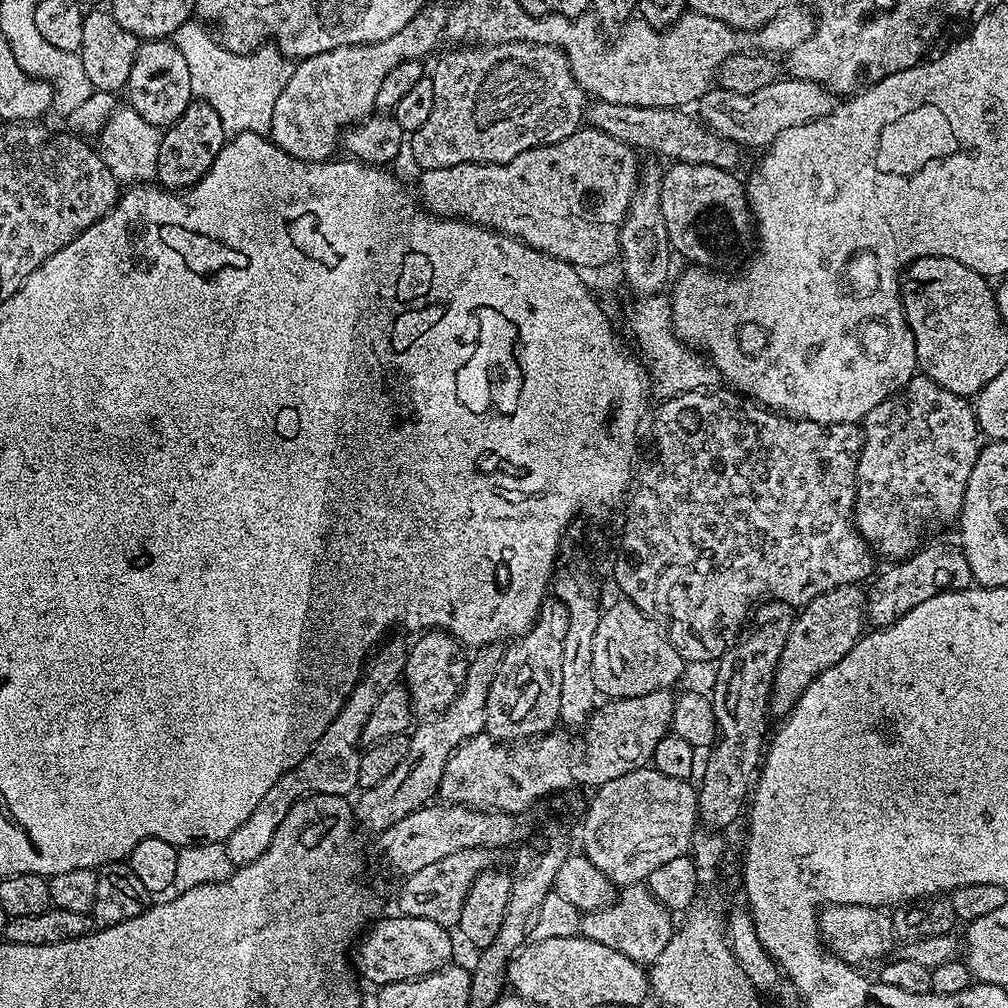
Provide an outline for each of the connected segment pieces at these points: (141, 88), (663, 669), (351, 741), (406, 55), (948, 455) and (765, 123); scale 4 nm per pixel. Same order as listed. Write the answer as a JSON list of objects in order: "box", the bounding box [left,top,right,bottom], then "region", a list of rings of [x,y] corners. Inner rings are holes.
[{"box":[127,39,194,129],"region":[[[171,39],[146,40],[141,43],[134,58],[134,67],[130,69],[127,96],[131,108],[158,129],[166,129],[182,118],[186,106],[190,106],[194,97],[186,58],[182,58],[178,46],[174,46]]]},{"box":[594,598,686,700],"region":[[[620,598],[620,601],[618,601],[617,604],[612,604],[609,608],[607,605],[607,607],[601,611],[598,630],[594,630],[594,686],[601,697],[621,700],[622,698],[638,698],[642,694],[650,694],[651,692],[671,689],[673,687],[671,684],[679,682],[680,675],[683,674],[684,668],[686,668],[686,661],[680,657],[677,648],[668,641],[667,632],[665,632],[652,617],[647,616],[642,610],[638,610],[638,606],[632,603],[631,600]]]},{"box":[226,650,408,866],"region":[[[404,650],[379,651],[373,651],[369,655],[360,673],[360,680],[346,698],[340,713],[330,722],[330,726],[326,726],[322,738],[318,738],[310,754],[306,754],[306,758],[302,758],[298,766],[282,774],[282,778],[278,778],[278,782],[274,782],[274,786],[270,786],[269,792],[262,797],[262,802],[258,802],[254,814],[250,814],[250,818],[246,818],[246,822],[242,822],[242,826],[238,826],[238,830],[234,830],[234,834],[228,836],[226,841],[228,858],[234,866],[254,862],[254,858],[258,858],[265,852],[274,838],[274,830],[282,826],[282,818],[286,818],[290,806],[294,806],[303,796],[334,794],[348,798],[351,797],[352,791],[355,793],[360,788],[358,766],[362,726],[366,726],[366,718],[370,718],[378,698],[382,698],[382,694],[386,694],[386,690],[394,687],[403,677],[408,657],[407,651]]]},{"box":[270,3,449,162],"region":[[[425,3],[424,9],[402,30],[373,44],[338,46],[322,54],[299,61],[290,74],[290,82],[274,102],[270,139],[286,154],[306,162],[330,160],[337,155],[342,133],[365,117],[373,115],[378,90],[393,66],[407,60],[420,60],[444,36],[449,5]]]},{"box":[852,374,982,562],"region":[[[917,374],[911,382],[895,392],[886,402],[878,402],[870,414],[866,414],[862,421],[862,435],[864,444],[860,447],[858,466],[856,467],[856,501],[852,507],[852,519],[856,521],[856,529],[860,531],[860,537],[868,543],[877,557],[885,556],[885,561],[899,562],[912,555],[917,548],[921,547],[925,539],[924,528],[940,528],[957,519],[962,510],[962,502],[966,494],[966,482],[970,482],[970,470],[974,470],[974,462],[978,458],[982,447],[982,433],[976,423],[976,414],[973,405],[963,396],[956,396],[950,390],[946,390],[934,382],[930,377]]]},{"box":[698,78,837,150],"region":[[[778,78],[755,94],[734,94],[722,87],[710,90],[698,101],[698,116],[713,132],[739,144],[741,149],[763,150],[774,142],[774,138],[778,138],[778,134],[782,134],[782,130],[814,122],[830,114],[837,103],[837,97],[821,84],[809,80]]]}]

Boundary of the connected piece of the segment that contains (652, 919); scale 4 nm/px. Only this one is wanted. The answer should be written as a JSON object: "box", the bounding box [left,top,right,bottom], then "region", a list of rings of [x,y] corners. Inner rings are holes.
{"box":[580,883,674,966],"region":[[[647,883],[630,884],[617,895],[616,901],[610,906],[583,913],[580,932],[594,942],[602,942],[602,946],[610,946],[610,950],[626,954],[626,958],[634,962],[650,966],[656,961],[656,956],[666,946],[666,942],[670,942],[674,931],[672,920],[673,913],[654,898]]]}

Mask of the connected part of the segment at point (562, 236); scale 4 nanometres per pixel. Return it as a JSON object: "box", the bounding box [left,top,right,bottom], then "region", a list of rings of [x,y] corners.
{"box":[418,126,642,268],"region":[[[581,126],[577,132],[570,134],[570,138],[562,138],[562,142],[557,144],[543,144],[537,148],[526,150],[518,154],[505,164],[459,164],[458,166],[442,166],[441,168],[425,168],[419,174],[420,192],[418,191],[418,200],[427,211],[433,216],[438,216],[446,220],[466,220],[469,224],[481,224],[484,228],[492,228],[495,232],[504,232],[508,236],[513,236],[515,240],[520,240],[528,244],[534,250],[550,254],[559,260],[565,260],[573,268],[578,266],[602,266],[604,263],[615,261],[620,255],[620,231],[622,222],[628,213],[630,198],[636,189],[636,182],[640,175],[642,167],[638,159],[637,149],[630,144],[618,142],[618,138],[610,138],[610,134],[602,134],[602,130]]]}

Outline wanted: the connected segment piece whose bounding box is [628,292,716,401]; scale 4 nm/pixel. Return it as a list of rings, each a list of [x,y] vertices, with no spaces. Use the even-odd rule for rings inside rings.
[[[662,292],[636,299],[628,314],[630,330],[636,338],[637,351],[648,371],[649,391],[657,400],[668,400],[679,393],[701,391],[711,387],[716,380],[715,369],[695,349],[681,343],[672,324],[671,299]]]

